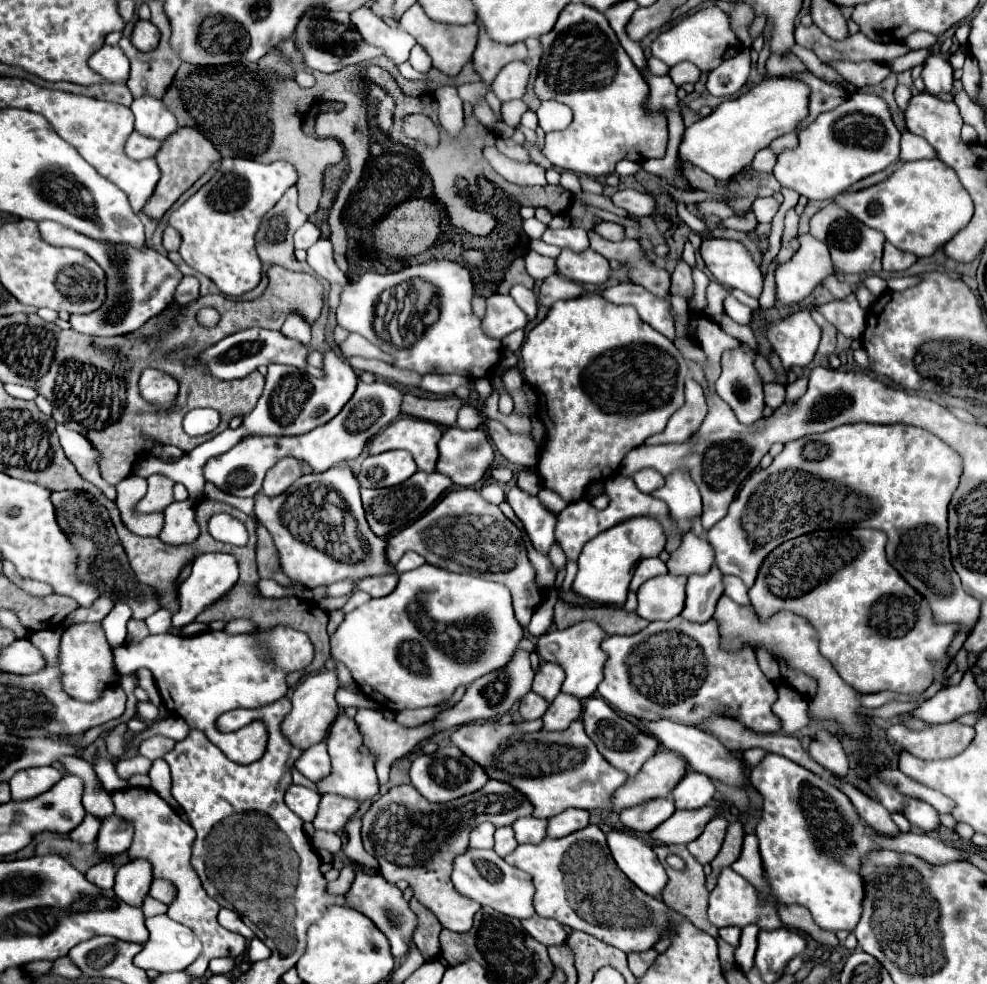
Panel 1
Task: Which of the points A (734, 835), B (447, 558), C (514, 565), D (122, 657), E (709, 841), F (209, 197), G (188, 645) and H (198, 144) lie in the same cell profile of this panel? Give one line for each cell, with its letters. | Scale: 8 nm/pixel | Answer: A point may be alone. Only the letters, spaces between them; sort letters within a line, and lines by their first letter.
A
B C
D G
E
F
H

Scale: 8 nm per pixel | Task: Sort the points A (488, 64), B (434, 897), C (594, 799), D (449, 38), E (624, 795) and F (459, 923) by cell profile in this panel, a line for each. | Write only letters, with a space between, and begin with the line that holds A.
A
B F
C
D
E

